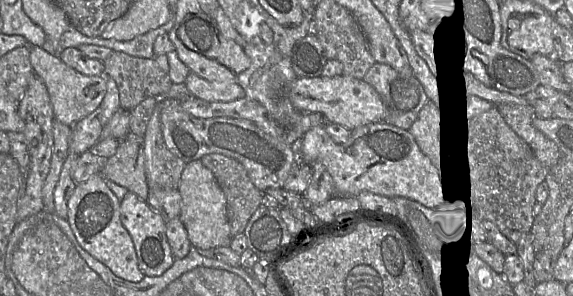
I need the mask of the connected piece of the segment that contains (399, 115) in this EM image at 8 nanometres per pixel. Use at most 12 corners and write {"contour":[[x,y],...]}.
{"contour":[[375,63],[363,80],[387,108],[409,130],[426,103],[414,74]]}

